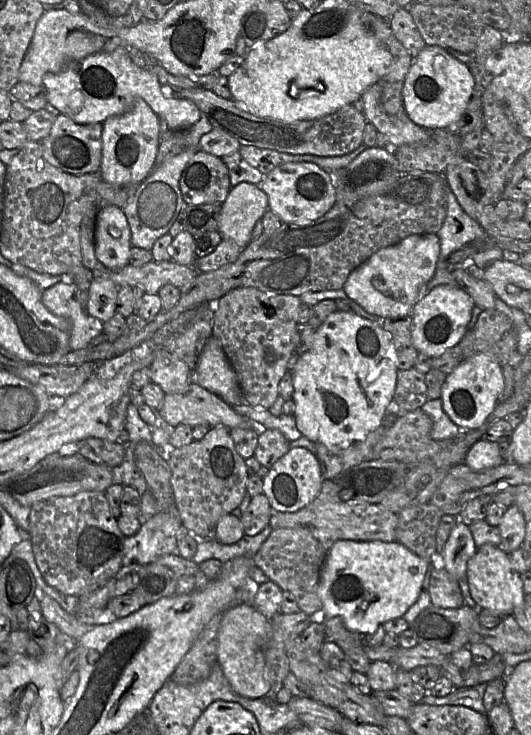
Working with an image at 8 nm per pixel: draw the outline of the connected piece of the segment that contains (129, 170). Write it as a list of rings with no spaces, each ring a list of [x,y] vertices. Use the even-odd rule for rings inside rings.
[[[140,97],[121,115],[111,116],[102,123],[102,160],[100,176],[109,184],[136,186],[154,170],[160,142],[161,118]]]

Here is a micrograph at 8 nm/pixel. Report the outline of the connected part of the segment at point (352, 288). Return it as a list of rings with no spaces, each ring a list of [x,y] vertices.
[[[438,234],[409,235],[394,245],[379,249],[355,268],[343,290],[368,313],[382,317],[411,315],[415,303],[429,292],[426,284],[436,273],[439,256]]]

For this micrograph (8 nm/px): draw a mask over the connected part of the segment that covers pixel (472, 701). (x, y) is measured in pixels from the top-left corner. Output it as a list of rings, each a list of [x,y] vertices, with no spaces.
[[[479,683],[472,687],[454,687],[450,694],[444,697],[437,697],[427,692],[421,703],[429,705],[459,705],[471,708],[479,713],[485,714],[483,695],[487,683]]]

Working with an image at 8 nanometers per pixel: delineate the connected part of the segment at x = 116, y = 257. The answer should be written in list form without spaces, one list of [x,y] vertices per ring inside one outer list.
[[[100,207],[95,221],[95,254],[102,265],[111,271],[130,264],[131,230],[122,208]]]

